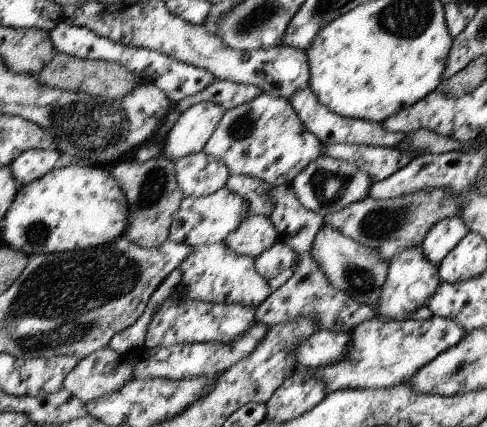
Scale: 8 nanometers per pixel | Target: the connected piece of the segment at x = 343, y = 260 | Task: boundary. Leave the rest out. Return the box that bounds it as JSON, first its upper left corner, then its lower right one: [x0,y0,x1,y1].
[311,223,389,307]

